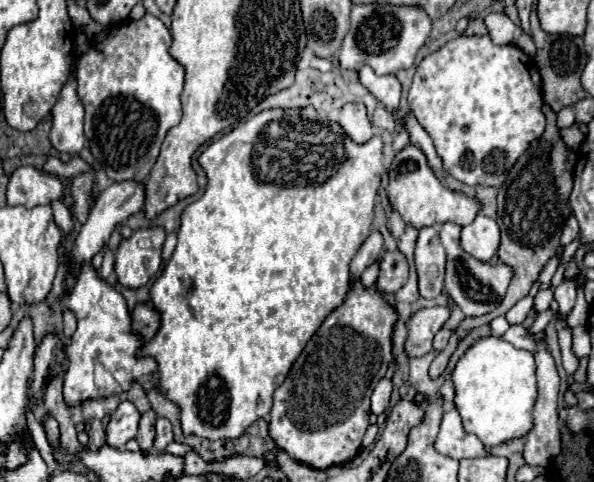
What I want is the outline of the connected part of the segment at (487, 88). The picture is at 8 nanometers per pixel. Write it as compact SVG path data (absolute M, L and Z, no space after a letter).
M464 35L428 55L416 69L414 83L408 93L408 105L418 123L430 135L444 171L466 185L500 187L514 163L528 151L530 143L542 137L546 125L546 117L542 113L542 81L534 59L514 45L494 45L488 35Z

